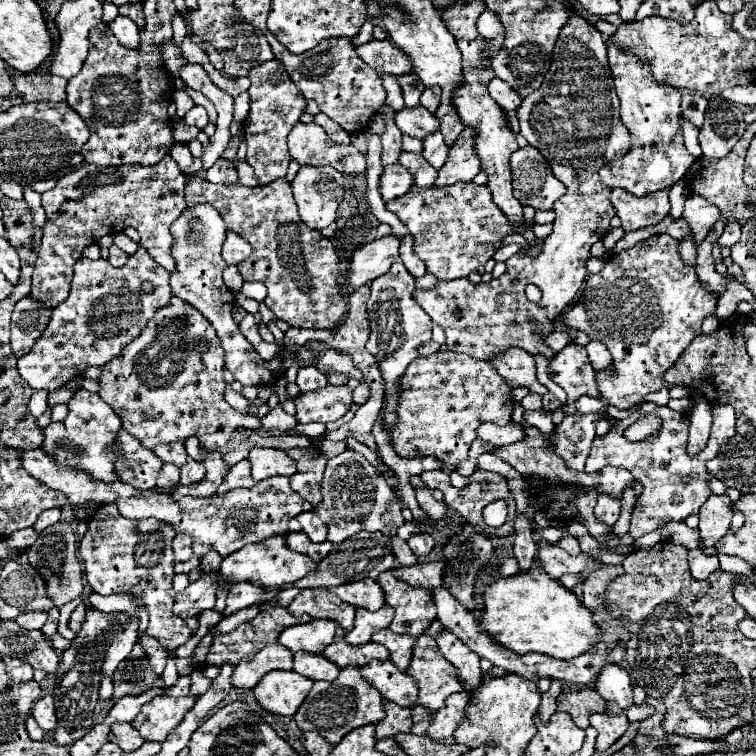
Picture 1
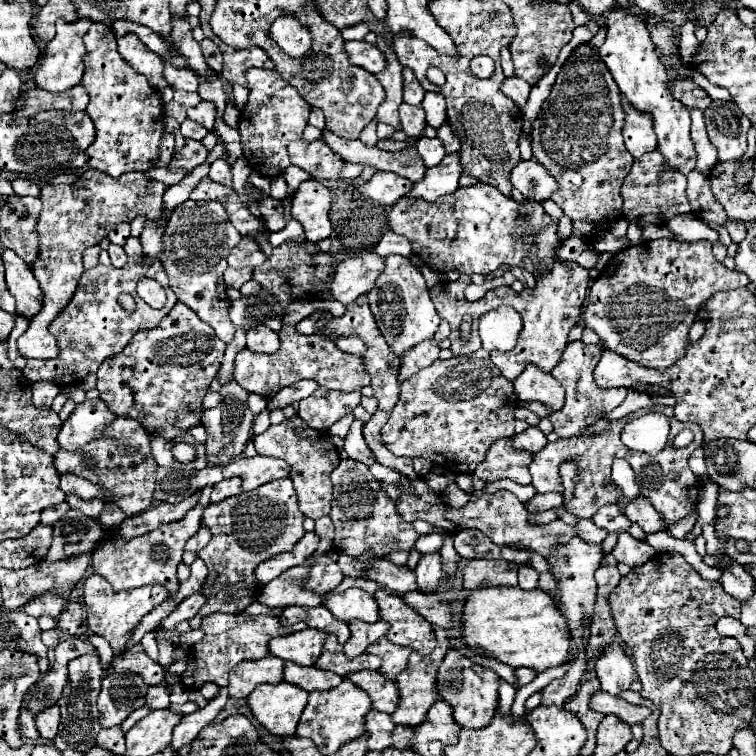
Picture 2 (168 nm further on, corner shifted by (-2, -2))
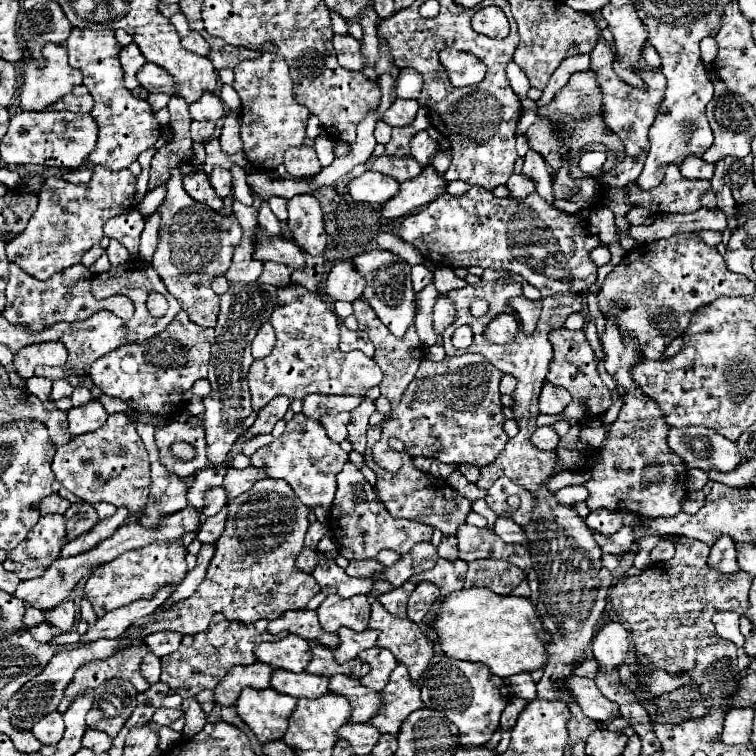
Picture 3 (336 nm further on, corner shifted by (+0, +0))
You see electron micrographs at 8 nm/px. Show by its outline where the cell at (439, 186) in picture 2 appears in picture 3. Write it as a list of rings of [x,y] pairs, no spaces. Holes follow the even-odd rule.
[[[426,166],[414,180],[406,180],[400,184],[398,196],[388,200],[382,206],[382,216],[386,220],[398,220],[410,216],[414,210],[430,204],[436,196],[446,190],[446,180],[436,174],[432,166]]]

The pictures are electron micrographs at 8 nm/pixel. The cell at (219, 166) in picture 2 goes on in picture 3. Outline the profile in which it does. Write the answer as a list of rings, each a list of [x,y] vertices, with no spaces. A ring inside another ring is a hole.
[[[222,168],[216,170],[216,174],[210,176],[210,182],[220,198],[224,198],[232,192],[232,174],[228,170],[222,170]]]

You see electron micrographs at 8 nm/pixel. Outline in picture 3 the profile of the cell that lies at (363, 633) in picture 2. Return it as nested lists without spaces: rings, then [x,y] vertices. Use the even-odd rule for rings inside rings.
[[[340,628],[336,634],[340,638],[340,646],[336,650],[332,650],[332,652],[334,652],[334,658],[338,662],[342,662],[342,664],[352,660],[352,658],[356,658],[358,652],[376,646],[376,640],[378,640],[378,632],[376,630],[354,632],[350,628]]]

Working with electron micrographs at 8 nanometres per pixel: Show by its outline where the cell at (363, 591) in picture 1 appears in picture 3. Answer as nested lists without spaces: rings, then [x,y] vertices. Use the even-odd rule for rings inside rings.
[[[332,594],[320,604],[316,614],[326,632],[336,632],[340,626],[362,632],[368,626],[370,602],[366,596],[352,596],[342,600],[340,596]]]

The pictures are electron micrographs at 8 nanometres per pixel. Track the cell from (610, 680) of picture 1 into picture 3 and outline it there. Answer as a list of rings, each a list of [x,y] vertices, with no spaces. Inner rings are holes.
[[[606,622],[592,640],[592,652],[602,672],[616,670],[628,658],[628,630],[620,622]]]

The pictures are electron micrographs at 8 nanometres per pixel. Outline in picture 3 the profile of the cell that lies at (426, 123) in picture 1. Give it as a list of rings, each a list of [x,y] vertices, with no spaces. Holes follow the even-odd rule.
[[[398,98],[382,116],[382,120],[390,126],[408,126],[418,112],[418,102],[416,100],[402,100]]]

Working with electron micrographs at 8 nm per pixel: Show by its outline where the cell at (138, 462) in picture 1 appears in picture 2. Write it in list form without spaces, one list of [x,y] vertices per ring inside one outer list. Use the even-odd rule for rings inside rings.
[[[116,418],[96,442],[90,442],[82,450],[76,452],[60,450],[54,456],[54,466],[60,474],[64,472],[78,474],[108,490],[126,516],[136,516],[144,512],[148,506],[152,506],[152,492],[158,464],[150,454],[148,432],[132,418]]]

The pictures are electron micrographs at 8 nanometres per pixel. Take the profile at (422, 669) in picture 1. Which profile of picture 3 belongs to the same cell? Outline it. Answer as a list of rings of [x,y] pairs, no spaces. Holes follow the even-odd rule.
[[[404,664],[396,666],[386,688],[380,690],[380,698],[382,698],[382,706],[376,712],[376,716],[370,720],[370,724],[376,726],[380,734],[396,736],[406,716],[424,706],[420,700],[420,690],[410,680],[408,668]]]

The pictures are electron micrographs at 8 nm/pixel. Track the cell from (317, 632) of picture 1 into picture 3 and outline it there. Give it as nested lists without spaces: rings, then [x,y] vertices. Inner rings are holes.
[[[288,634],[284,640],[264,642],[254,648],[254,658],[256,662],[270,664],[274,670],[282,668],[288,672],[302,672],[310,662],[310,646],[308,640]]]

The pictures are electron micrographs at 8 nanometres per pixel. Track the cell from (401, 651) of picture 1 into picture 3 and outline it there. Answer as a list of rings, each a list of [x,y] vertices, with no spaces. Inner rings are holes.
[[[378,646],[360,652],[358,658],[370,666],[370,672],[364,678],[360,678],[360,684],[366,688],[372,688],[374,692],[380,692],[388,684],[392,670],[398,666],[394,654]]]

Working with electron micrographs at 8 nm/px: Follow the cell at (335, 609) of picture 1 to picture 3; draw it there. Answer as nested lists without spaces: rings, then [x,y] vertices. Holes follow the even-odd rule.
[[[290,610],[284,612],[278,620],[272,620],[268,624],[270,634],[280,634],[284,630],[302,636],[304,640],[314,640],[318,644],[324,644],[326,648],[336,648],[340,644],[336,634],[328,634],[322,630],[318,616],[312,610]]]

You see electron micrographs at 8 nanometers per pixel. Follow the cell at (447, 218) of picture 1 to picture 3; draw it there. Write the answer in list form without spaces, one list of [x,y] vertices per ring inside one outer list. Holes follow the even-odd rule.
[[[472,186],[460,198],[444,192],[418,214],[406,216],[398,234],[436,266],[504,268],[538,288],[542,298],[562,292],[588,292],[596,282],[598,270],[590,260],[590,252],[602,246],[598,228],[590,226],[588,220],[554,208],[538,192],[524,200],[514,200],[496,198],[482,186]]]

